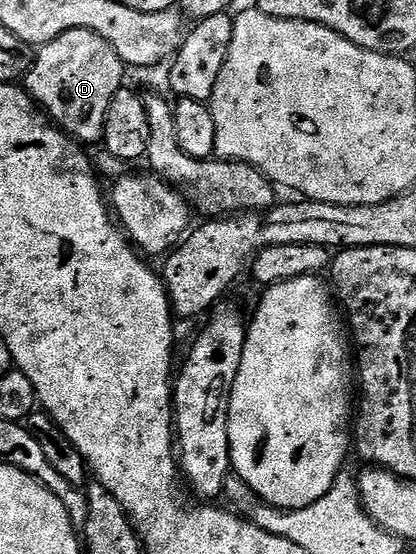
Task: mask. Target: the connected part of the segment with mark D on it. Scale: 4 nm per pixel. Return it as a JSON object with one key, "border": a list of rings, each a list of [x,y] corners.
{"border":[[[75,29],[35,50],[22,85],[59,128],[88,146],[104,140],[106,111],[110,111],[110,99],[125,84],[124,72],[124,61],[102,35],[89,29]]]}

